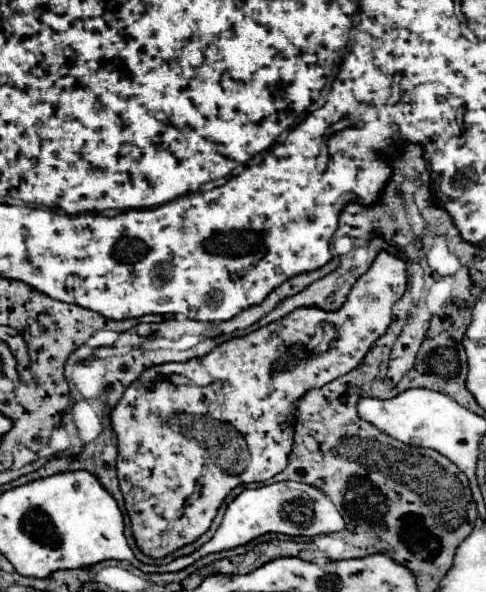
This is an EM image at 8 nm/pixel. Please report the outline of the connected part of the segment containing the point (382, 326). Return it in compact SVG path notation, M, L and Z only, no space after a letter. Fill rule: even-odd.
M380 251L370 269L354 283L338 311L298 307L290 315L272 321L258 331L252 331L244 337L234 337L214 347L204 357L180 363L180 383L172 379L160 379L156 383L140 383L140 379L136 379L130 383L114 407L110 419L117 438L116 471L120 479L120 491L124 493L134 539L142 553L158 559L196 541L208 531L222 501L234 487L252 481L268 481L276 473L284 471L294 445L292 427L296 423L296 403L310 389L320 389L360 365L372 343L390 327L392 305L404 295L404 291L406 263L396 255ZM324 323L334 325L338 337L330 343L328 351L314 353L322 339ZM230 425L236 427L240 435L244 435L248 445L230 443Z

